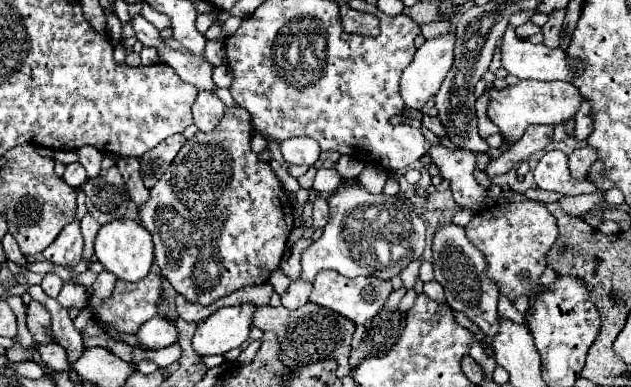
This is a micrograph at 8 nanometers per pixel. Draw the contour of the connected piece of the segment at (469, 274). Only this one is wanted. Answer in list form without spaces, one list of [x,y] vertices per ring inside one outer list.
[[[445,224],[437,230],[433,240],[433,262],[435,262],[435,280],[443,286],[445,298],[453,310],[465,312],[477,328],[485,334],[483,344],[491,344],[491,338],[499,332],[499,316],[497,316],[497,302],[499,290],[497,286],[485,276],[485,260],[483,254],[467,242],[465,230],[455,224]]]

